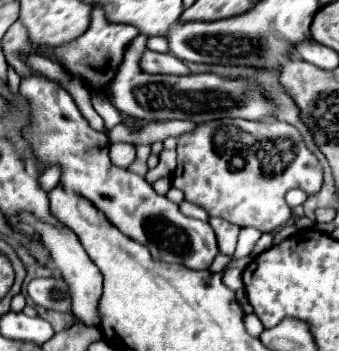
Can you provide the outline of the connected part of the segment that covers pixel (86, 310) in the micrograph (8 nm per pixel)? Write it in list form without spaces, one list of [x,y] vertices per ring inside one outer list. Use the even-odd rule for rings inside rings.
[[[22,214],[20,216],[22,222],[26,222],[28,226],[32,226],[40,236],[42,236],[42,242],[46,244],[46,248],[50,250],[50,256],[56,264],[56,268],[60,270],[64,282],[68,284],[68,290],[70,290],[70,296],[72,296],[72,312],[74,316],[80,316],[80,320],[87,325],[99,325],[100,316],[98,316],[98,311],[96,311],[96,304],[98,304],[98,296],[102,292],[103,288],[103,276],[98,270],[98,266],[90,260],[90,256],[84,252],[80,240],[76,238],[76,234],[68,228],[52,228],[44,222],[38,222],[36,218],[28,216],[28,214]]]

